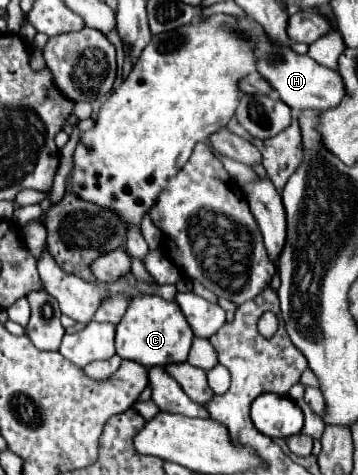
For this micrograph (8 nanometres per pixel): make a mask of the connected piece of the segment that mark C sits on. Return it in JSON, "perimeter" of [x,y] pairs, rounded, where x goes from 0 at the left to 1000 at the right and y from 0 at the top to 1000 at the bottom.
{"perimeter":[[[383,623],[355,648],[344,674],[321,686],[321,737],[344,758],[372,758],[405,775],[472,771],[517,762],[534,737],[539,699],[511,657],[489,636],[466,636],[450,623]]]}

